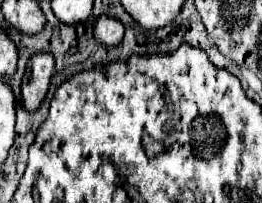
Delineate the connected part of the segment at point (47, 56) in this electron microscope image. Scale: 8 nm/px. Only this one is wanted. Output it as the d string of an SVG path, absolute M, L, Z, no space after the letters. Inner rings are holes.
M36 52L28 60L28 68L22 78L22 104L26 110L34 112L42 104L50 78L54 72L54 56L50 52Z

